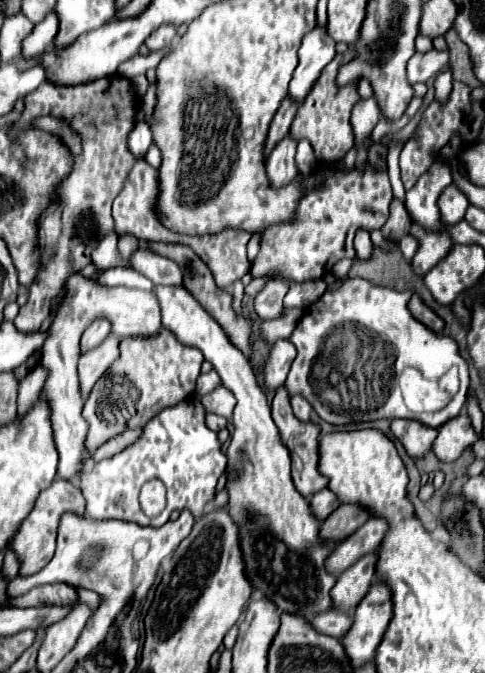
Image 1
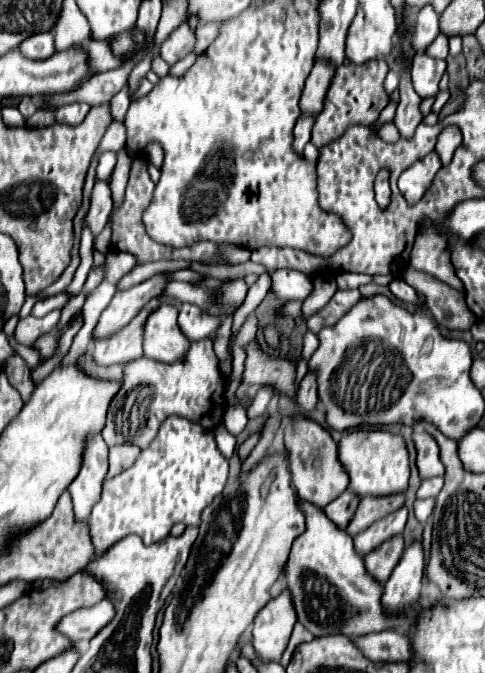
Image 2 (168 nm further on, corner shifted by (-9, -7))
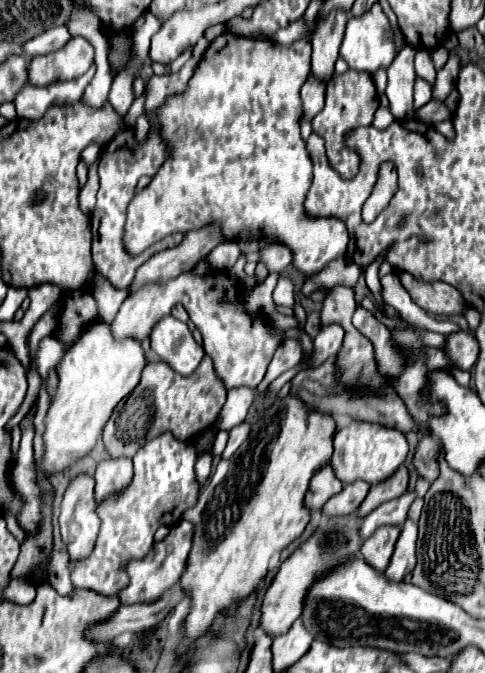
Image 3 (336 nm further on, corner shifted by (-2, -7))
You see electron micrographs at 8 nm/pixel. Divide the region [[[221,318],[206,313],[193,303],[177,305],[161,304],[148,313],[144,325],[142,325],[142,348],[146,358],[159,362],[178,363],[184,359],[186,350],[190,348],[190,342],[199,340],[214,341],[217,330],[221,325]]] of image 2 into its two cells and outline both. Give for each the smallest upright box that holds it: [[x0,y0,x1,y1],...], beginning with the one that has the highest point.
[[142,303,190,363],[177,303,221,342]]

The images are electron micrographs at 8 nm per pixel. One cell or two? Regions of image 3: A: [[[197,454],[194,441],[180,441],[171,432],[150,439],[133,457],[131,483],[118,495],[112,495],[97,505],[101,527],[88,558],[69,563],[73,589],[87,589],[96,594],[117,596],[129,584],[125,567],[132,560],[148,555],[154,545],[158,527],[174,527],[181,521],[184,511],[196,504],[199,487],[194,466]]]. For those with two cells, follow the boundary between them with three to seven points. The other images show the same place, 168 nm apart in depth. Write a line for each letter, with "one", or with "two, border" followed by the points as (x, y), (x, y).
A: one

